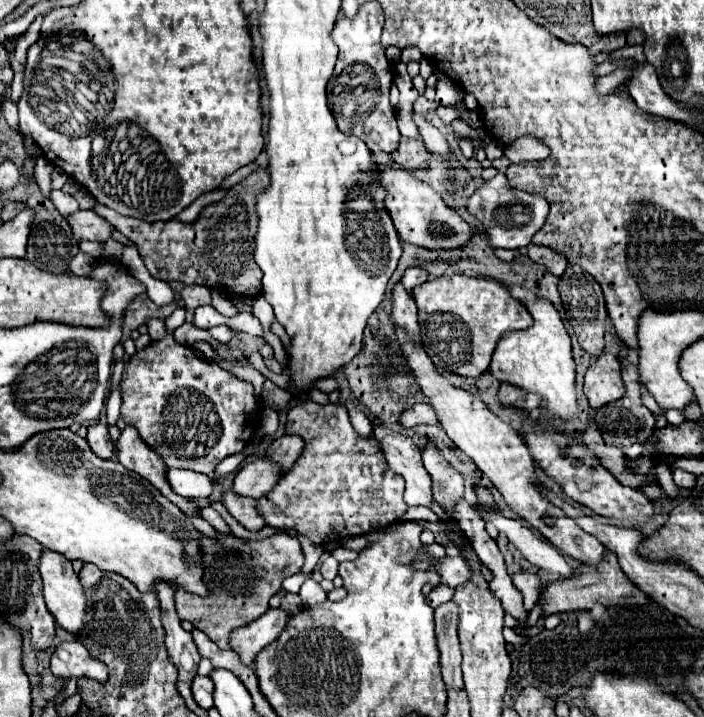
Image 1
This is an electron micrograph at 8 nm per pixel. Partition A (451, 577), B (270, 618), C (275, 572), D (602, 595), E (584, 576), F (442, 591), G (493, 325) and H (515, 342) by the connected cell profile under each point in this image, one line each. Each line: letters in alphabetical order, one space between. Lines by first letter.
A
B
C
D E
F
G
H

